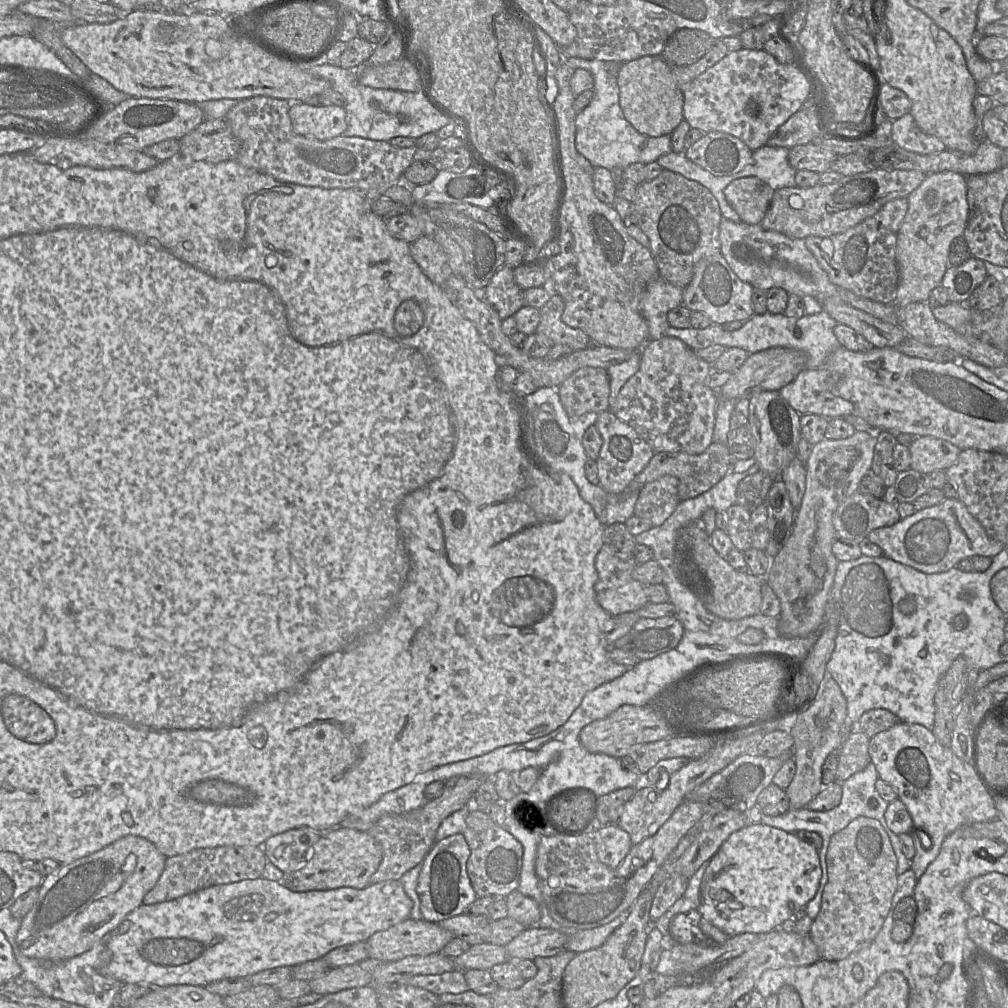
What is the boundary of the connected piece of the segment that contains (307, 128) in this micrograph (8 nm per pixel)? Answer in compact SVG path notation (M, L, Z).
M292 101L289 116L296 134L322 141L342 136L347 128L346 110L337 105L313 106Z

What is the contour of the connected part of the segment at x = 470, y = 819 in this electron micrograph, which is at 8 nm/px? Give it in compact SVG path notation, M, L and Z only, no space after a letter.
M481 810L470 811L465 822L462 834L470 849L466 868L476 895L505 898L519 886L523 855L521 843Z

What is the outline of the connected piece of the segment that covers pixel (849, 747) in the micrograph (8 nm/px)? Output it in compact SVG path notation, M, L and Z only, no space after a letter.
M852 731L839 750L836 782L842 783L862 771L870 762L870 738L861 731Z

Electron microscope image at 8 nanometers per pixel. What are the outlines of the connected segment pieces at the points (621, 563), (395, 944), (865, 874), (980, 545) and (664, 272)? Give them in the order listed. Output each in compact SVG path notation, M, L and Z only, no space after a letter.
M602 547L595 560L598 580L595 583L595 599L597 603L612 617L625 612L633 612L649 602L646 586L635 580L632 571L635 564L631 560L621 560L607 547Z
M408 918L366 940L368 958L389 963L408 956L440 953L454 935L439 923Z
M859 816L831 837L826 865L828 881L810 936L822 959L837 961L869 945L881 930L897 889L897 859L880 822Z
M945 498L941 503L916 511L892 526L874 529L867 538L882 549L883 556L926 574L945 572L955 567L962 559L972 556L992 558L1004 549L1004 544L988 536L980 522L967 511L965 505L957 498Z
M663 169L652 181L644 181L631 202L635 223L649 239L649 250L657 264L659 276L685 288L694 267L702 259L720 253L719 229L722 215L710 191L694 180Z

